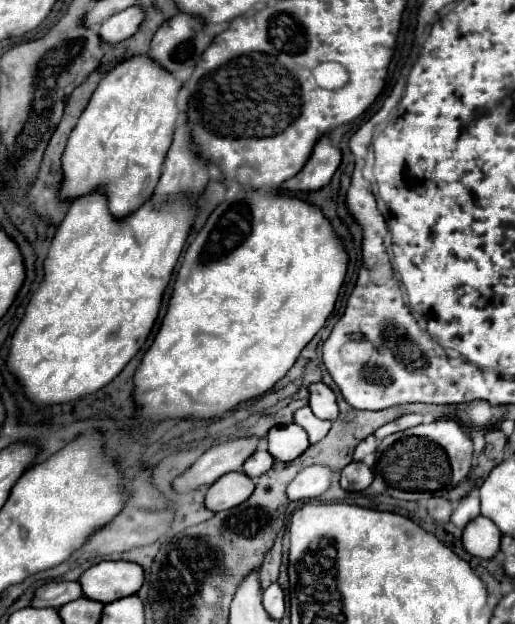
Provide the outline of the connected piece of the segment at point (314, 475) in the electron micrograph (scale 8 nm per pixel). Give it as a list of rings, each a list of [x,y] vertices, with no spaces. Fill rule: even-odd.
[[[311,465],[305,467],[287,487],[287,497],[291,501],[305,501],[305,499],[317,499],[323,495],[331,481],[335,477],[335,471],[327,465]]]

